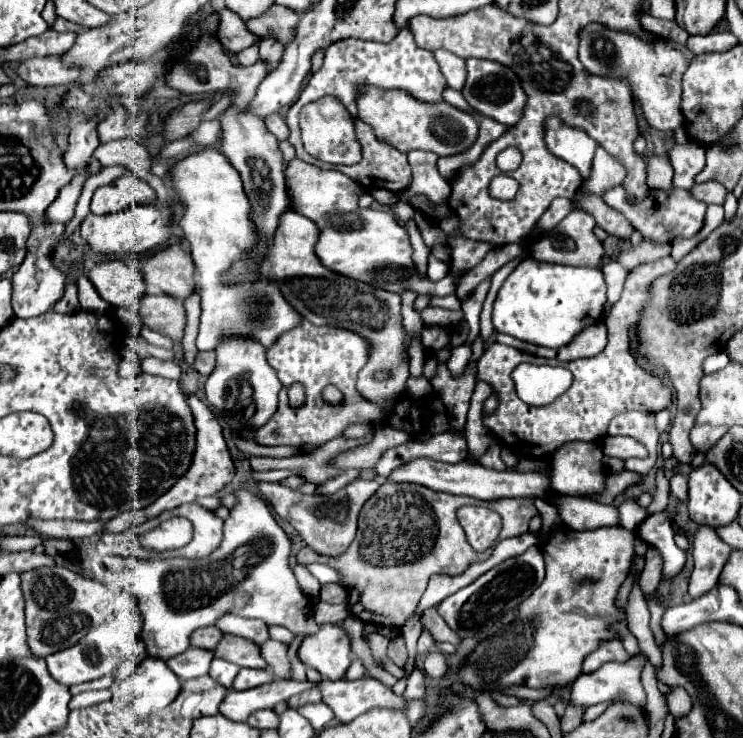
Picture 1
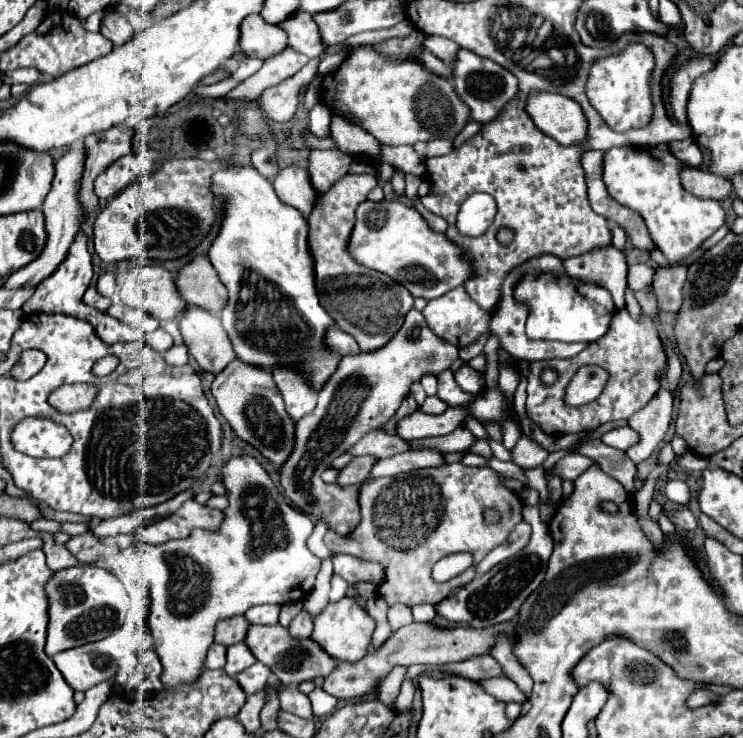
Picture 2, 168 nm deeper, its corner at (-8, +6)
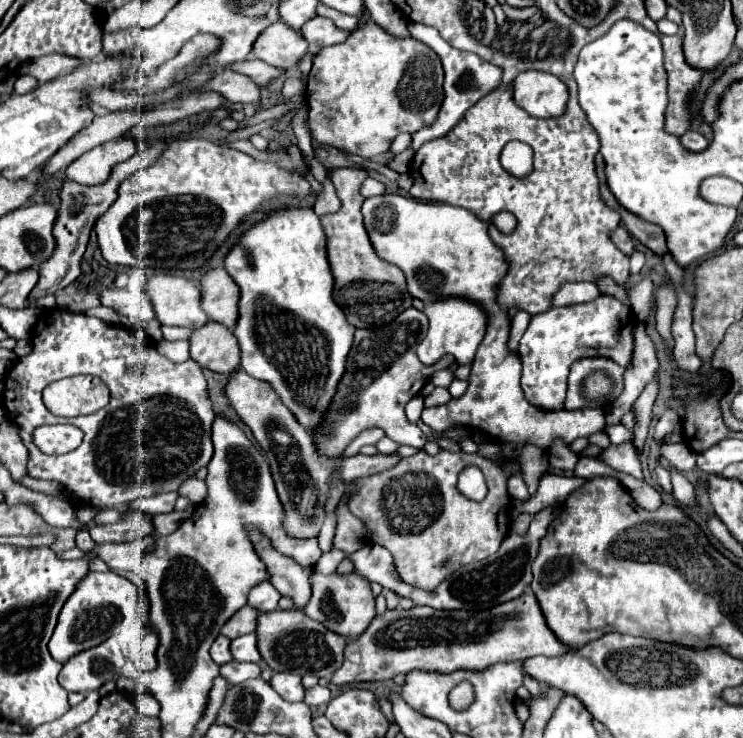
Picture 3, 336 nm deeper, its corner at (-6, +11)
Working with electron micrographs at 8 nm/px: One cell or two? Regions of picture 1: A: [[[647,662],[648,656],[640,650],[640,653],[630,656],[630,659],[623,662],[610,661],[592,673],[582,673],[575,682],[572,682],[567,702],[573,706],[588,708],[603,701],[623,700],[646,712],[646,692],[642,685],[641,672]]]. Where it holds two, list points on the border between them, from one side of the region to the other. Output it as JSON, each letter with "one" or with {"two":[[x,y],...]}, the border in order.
{"A":"one"}

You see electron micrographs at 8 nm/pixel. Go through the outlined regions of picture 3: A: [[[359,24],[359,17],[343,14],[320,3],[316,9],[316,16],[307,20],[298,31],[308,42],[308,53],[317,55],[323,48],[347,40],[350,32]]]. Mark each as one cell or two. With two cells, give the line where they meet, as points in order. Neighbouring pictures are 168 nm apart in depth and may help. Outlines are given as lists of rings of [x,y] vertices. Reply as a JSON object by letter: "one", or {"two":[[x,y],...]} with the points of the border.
{"A":{"two":[[316,15],[326,17],[340,29],[349,32]]}}

